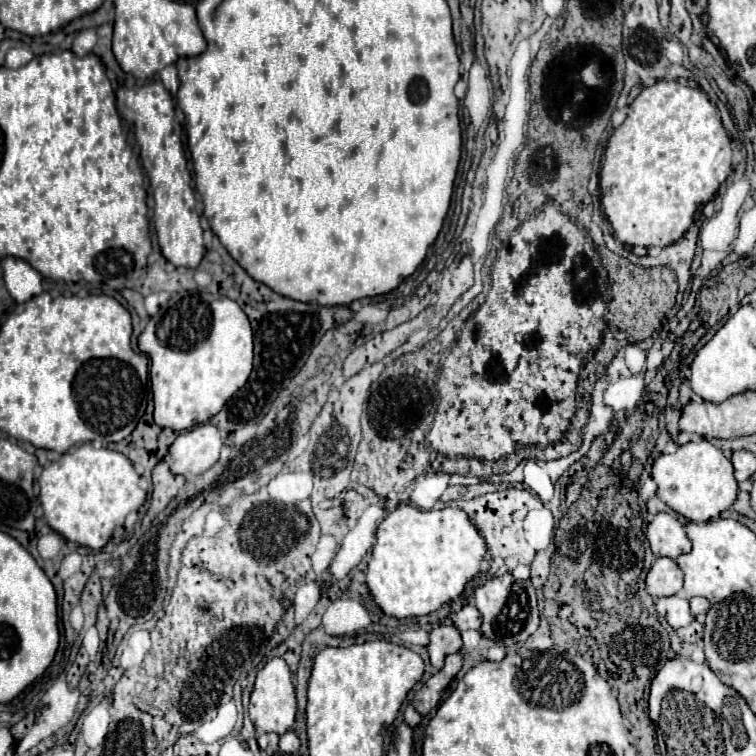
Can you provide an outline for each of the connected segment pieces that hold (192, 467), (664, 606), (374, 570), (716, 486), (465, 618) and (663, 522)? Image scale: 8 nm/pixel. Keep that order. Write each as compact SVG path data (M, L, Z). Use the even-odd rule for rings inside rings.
M199 424L181 432L169 446L173 474L201 474L219 460L221 432L213 424Z
M669 596L669 598L657 598L655 600L657 614L661 614L671 628L683 628L693 622L693 616L689 612L689 600L681 596Z
M401 502L395 512L387 514L387 518L377 526L375 546L371 552L371 560L367 562L365 584L373 602L387 614L395 618L423 616L435 612L445 602L455 600L465 584L479 574L481 560L485 558L487 548L479 530L471 524L469 516L461 508L441 508L441 510L417 510L405 502Z
M705 438L701 442L687 442L673 454L661 454L653 462L651 476L657 482L657 496L691 522L717 518L737 498L737 480L729 458L725 458L725 454Z
M465 604L461 612L453 614L453 622L455 622L459 632L463 632L463 630L479 630L481 616L479 616L479 610L473 604Z
M667 512L655 514L655 518L647 524L645 534L655 556L677 558L679 554L691 550L691 542L685 534L683 524Z

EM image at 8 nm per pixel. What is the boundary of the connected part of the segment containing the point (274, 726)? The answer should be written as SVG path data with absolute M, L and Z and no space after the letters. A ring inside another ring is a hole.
M271 658L267 664L257 672L251 702L249 702L249 716L257 728L257 732L287 732L295 722L295 688L291 684L291 670L283 658Z

